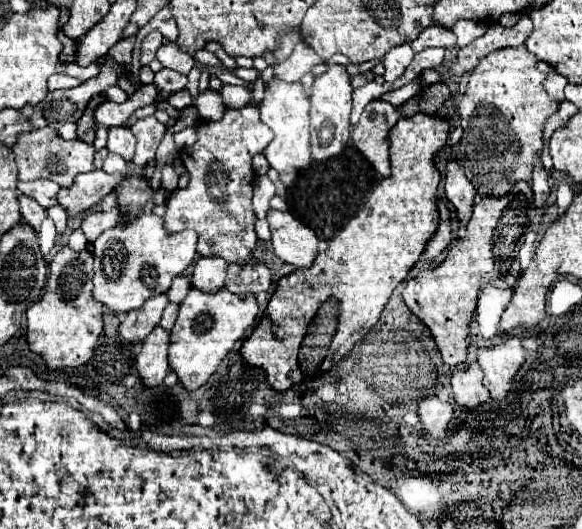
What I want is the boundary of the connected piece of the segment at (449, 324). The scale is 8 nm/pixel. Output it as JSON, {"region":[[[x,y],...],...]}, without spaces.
{"region":[[[528,181],[512,183],[512,191],[502,197],[482,197],[478,203],[474,203],[474,213],[468,221],[466,237],[456,239],[450,245],[444,261],[440,261],[436,267],[424,265],[416,271],[414,277],[406,279],[402,299],[410,311],[416,313],[432,331],[446,365],[456,367],[466,361],[470,333],[466,327],[472,319],[472,311],[476,309],[478,291],[484,283],[508,273],[512,259],[522,247],[522,237],[528,231],[528,211],[532,207],[534,193]]]}

